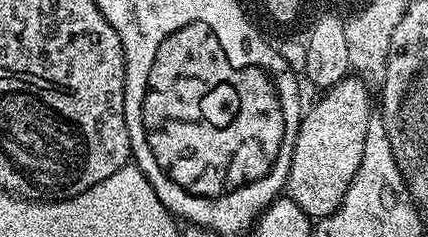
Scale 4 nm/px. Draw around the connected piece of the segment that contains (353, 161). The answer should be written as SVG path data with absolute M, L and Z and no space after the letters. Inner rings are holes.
M347 75L303 112L285 192L312 219L330 217L338 210L360 167L372 112L370 89L361 80L366 82L361 76Z

